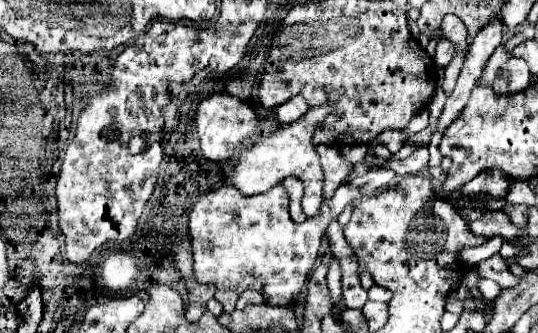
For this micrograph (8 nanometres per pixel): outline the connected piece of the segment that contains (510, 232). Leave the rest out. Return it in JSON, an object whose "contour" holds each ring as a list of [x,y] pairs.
{"contour":[[[493,211],[493,213],[487,213],[483,215],[481,219],[469,223],[471,231],[475,235],[487,235],[487,237],[493,237],[493,235],[501,235],[505,239],[513,237],[517,233],[517,229],[513,227],[513,223],[509,221],[509,217],[501,211]]]}

